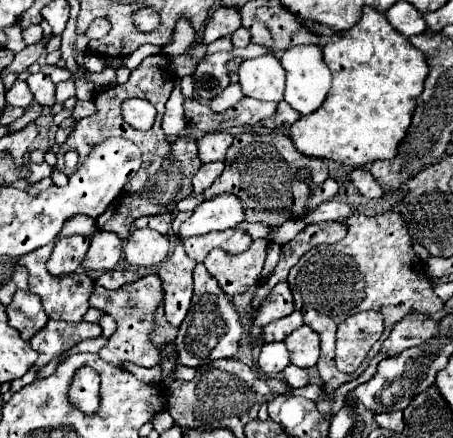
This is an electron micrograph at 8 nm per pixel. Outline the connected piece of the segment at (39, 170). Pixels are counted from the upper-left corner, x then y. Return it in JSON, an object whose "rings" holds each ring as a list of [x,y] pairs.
{"rings":[[[32,162],[30,164],[30,170],[32,170],[32,176],[28,178],[30,182],[40,182],[40,180],[52,176],[52,172],[54,172],[54,168],[50,164],[46,164],[46,162],[42,162],[42,164],[34,164]]]}

